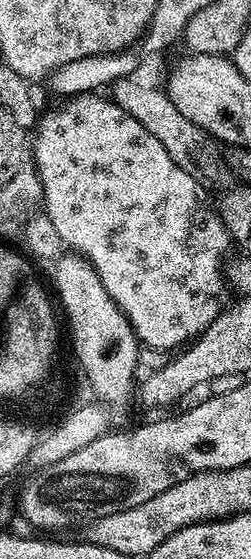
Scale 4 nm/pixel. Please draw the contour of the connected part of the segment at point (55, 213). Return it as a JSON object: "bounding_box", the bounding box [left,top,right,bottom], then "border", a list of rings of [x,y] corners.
{"bounding_box":[34,92,232,350],"border":[[[93,92],[89,93],[79,93],[77,97],[71,97],[69,99],[63,100],[62,106],[59,109],[50,109],[46,114],[39,116],[36,121],[36,128],[34,131],[34,162],[38,168],[38,174],[40,175],[40,183],[42,184],[42,205],[44,206],[44,214],[51,221],[54,227],[56,227],[57,234],[60,235],[63,246],[67,250],[73,251],[78,254],[78,256],[83,257],[83,259],[88,262],[89,265],[93,267],[96,271],[96,275],[100,277],[100,283],[104,283],[104,291],[108,291],[108,295],[112,295],[112,299],[120,307],[120,311],[128,319],[128,323],[133,327],[134,333],[138,337],[139,342],[143,346],[146,345],[150,349],[174,349],[177,350],[179,347],[185,346],[187,343],[193,342],[195,338],[201,336],[202,332],[205,331],[209,324],[224,310],[224,302],[222,303],[222,296],[228,292],[228,282],[227,278],[224,276],[224,263],[222,265],[222,260],[226,257],[226,252],[232,249],[232,242],[230,239],[230,233],[226,229],[225,223],[223,223],[221,217],[218,216],[217,212],[213,208],[210,209],[205,205],[204,202],[198,198],[198,185],[200,186],[199,178],[193,177],[188,171],[184,171],[184,167],[176,167],[176,163],[172,163],[172,155],[168,155],[168,151],[164,151],[164,143],[160,143],[160,139],[156,139],[156,135],[152,135],[152,131],[148,131],[148,127],[144,127],[144,123],[140,123],[136,119],[132,119],[132,115],[128,115],[122,110],[118,105],[105,97],[98,97],[102,95],[95,95]]]}

